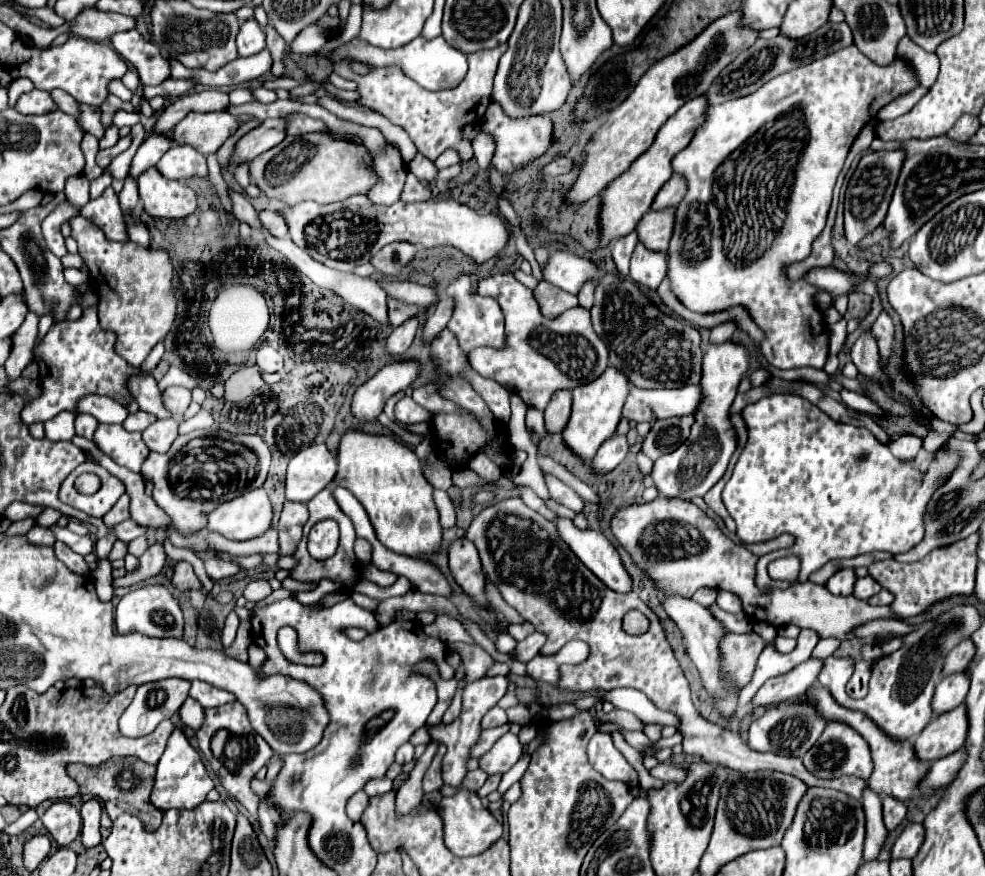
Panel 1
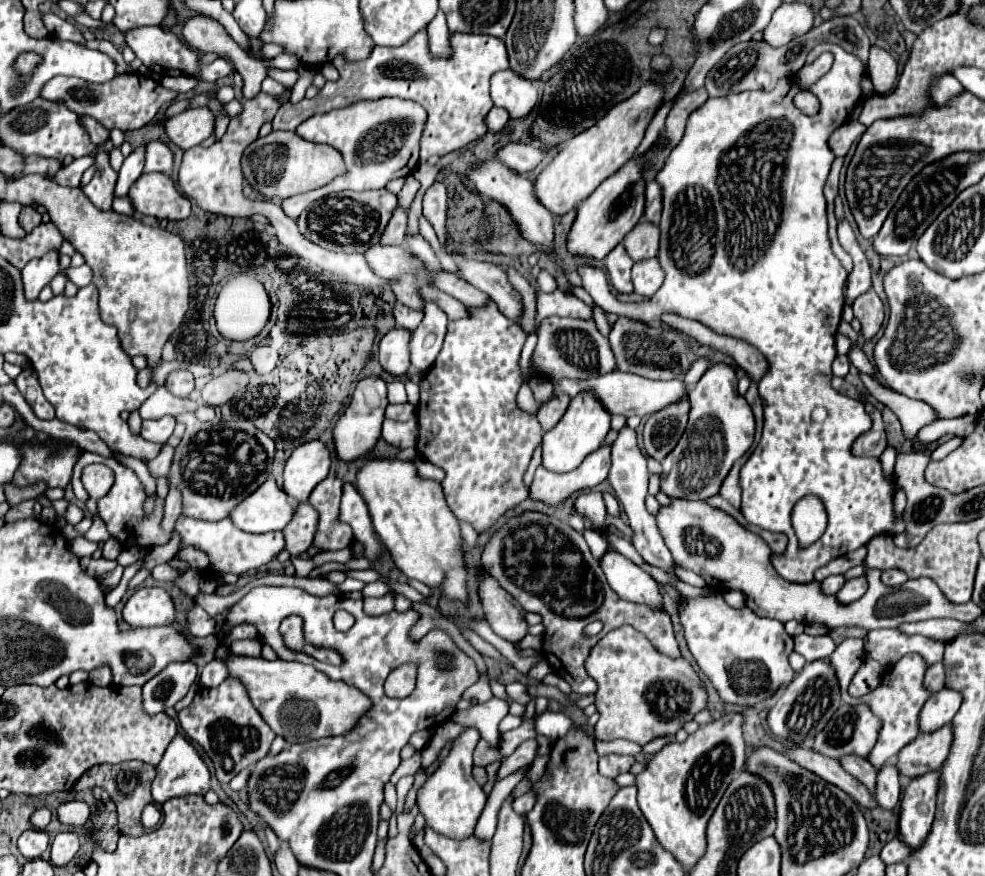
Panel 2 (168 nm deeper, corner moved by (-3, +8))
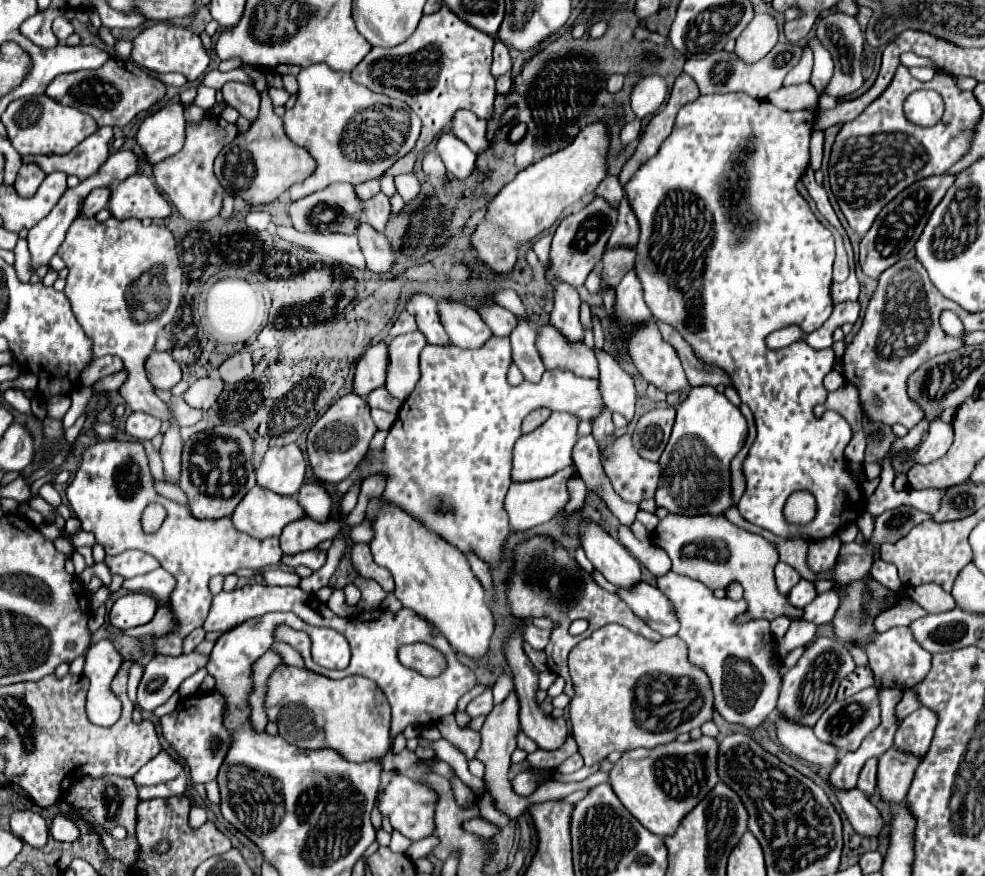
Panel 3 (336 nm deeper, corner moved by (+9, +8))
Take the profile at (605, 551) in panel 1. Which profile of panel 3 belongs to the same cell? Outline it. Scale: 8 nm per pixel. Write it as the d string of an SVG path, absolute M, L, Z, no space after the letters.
M640 581L640 583L634 583L632 587L618 587L616 593L642 621L646 621L662 637L670 637L678 633L680 629L678 619L674 617L674 611L668 599L658 587L646 581Z

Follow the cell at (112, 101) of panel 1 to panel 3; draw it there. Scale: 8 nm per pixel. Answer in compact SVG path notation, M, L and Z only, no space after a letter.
M110 59L98 71L76 71L76 73L54 77L54 81L46 87L46 95L50 99L56 99L58 103L76 107L86 115L92 115L98 127L104 127L104 125L124 127L138 113L158 103L166 95L166 85L158 79L150 79L146 73L132 67L128 61Z

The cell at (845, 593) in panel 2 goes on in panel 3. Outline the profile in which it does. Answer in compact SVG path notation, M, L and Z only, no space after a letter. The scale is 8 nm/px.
M834 589L820 593L808 607L804 607L804 619L812 621L816 625L828 623L828 621L832 621L834 613L838 611L838 605L840 605L840 595L836 595Z

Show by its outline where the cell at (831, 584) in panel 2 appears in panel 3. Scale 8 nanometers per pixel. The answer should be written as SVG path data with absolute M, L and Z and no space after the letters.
M800 579L798 585L792 587L792 591L788 593L788 601L794 605L794 607L800 607L804 609L808 603L814 601L816 597L816 585L812 581L806 581L806 579Z

